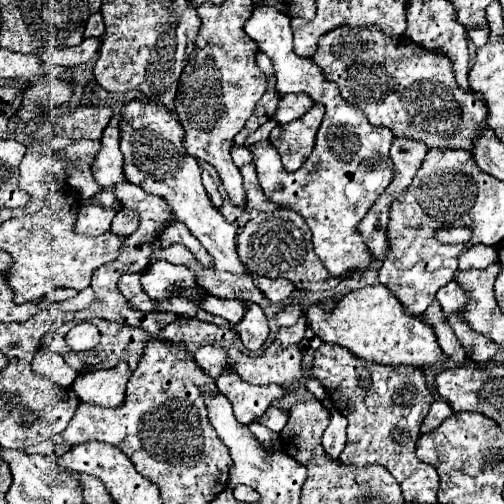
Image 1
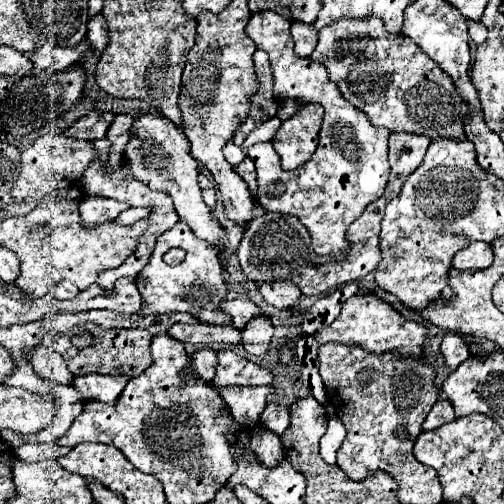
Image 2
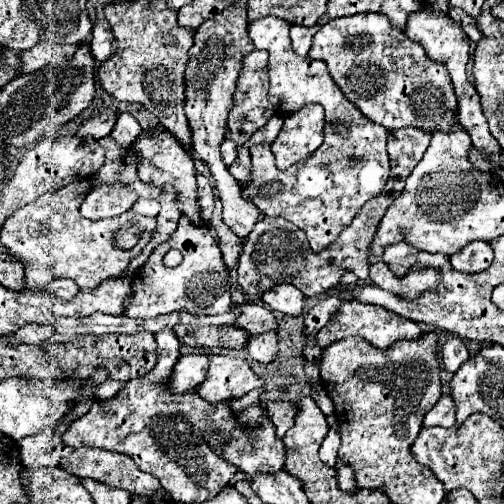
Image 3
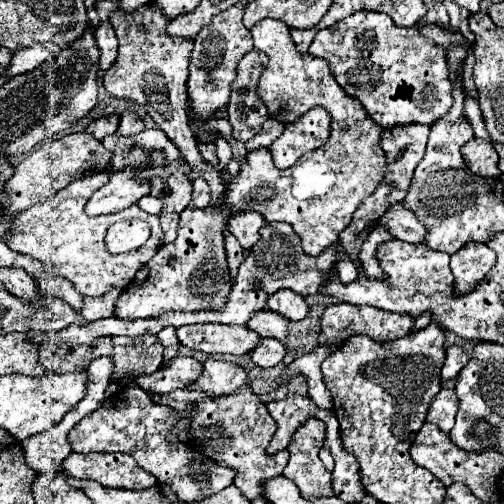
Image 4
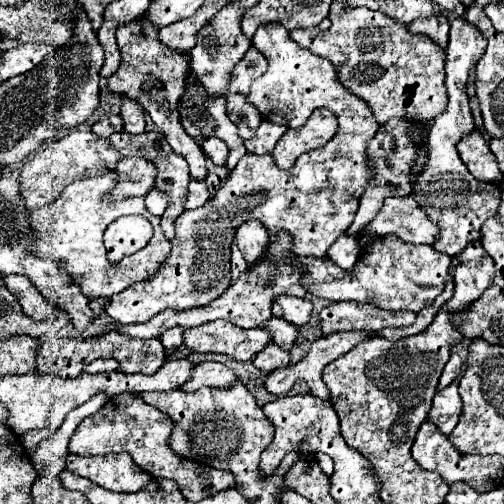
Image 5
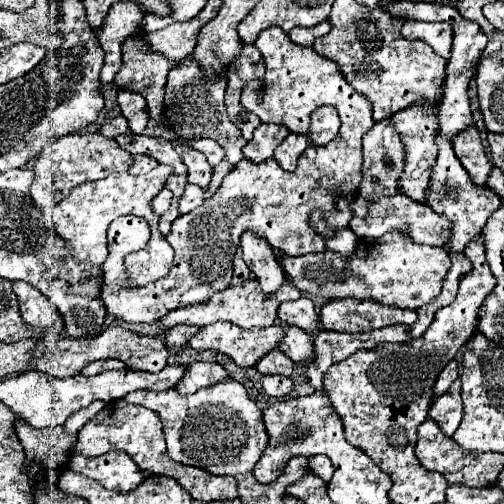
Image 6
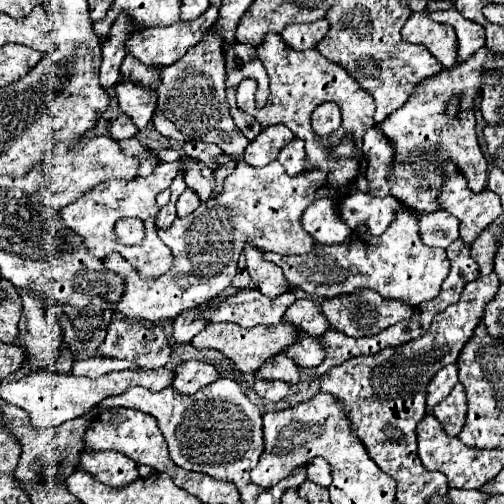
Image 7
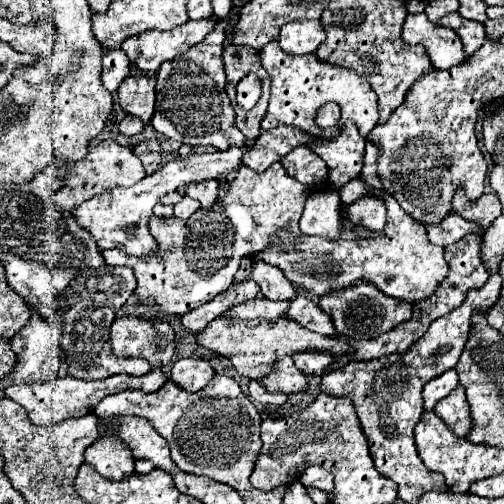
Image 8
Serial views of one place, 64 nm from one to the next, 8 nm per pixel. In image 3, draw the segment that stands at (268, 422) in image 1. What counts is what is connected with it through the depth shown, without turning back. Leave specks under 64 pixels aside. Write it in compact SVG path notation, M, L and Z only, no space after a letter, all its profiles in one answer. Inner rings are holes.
M266 402L266 410L270 414L270 420L276 426L276 436L284 438L286 430L294 424L300 408L296 402Z

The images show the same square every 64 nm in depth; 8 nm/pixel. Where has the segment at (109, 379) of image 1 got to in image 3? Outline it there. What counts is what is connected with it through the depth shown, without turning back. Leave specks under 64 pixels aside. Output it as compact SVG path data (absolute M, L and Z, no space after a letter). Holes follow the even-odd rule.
M106 380L104 384L96 386L96 396L100 400L110 400L112 396L116 396L120 390L122 390L124 382L116 382L116 380Z

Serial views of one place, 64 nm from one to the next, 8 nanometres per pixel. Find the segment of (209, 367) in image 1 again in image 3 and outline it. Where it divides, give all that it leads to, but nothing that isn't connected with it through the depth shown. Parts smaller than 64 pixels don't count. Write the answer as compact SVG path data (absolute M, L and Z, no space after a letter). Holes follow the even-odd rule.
M188 354L180 356L176 368L172 370L172 388L176 392L186 392L188 388L196 388L206 378L208 356L204 354Z

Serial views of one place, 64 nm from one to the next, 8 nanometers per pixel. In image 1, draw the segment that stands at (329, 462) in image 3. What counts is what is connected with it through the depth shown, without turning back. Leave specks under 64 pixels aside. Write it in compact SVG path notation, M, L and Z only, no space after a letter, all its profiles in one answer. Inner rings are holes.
M334 412L330 418L330 424L322 436L322 446L326 448L324 452L330 458L338 458L344 444L346 444L346 420L338 412Z

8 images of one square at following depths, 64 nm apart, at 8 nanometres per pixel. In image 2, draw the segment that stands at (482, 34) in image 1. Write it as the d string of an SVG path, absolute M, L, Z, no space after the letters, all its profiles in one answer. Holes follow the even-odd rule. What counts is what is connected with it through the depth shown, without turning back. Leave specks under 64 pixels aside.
M468 20L466 22L468 24L468 34L470 34L470 38L476 42L476 44L482 44L484 40L486 40L486 26L482 24L482 22L472 22L472 20Z

